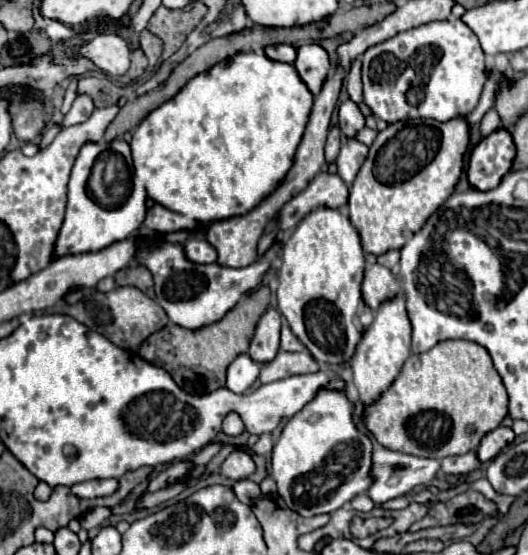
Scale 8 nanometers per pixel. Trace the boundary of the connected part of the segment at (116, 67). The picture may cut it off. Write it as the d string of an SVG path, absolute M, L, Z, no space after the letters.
M112 31L98 35L90 43L84 43L80 53L110 75L124 75L130 67L130 46L120 35Z

